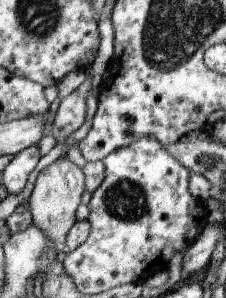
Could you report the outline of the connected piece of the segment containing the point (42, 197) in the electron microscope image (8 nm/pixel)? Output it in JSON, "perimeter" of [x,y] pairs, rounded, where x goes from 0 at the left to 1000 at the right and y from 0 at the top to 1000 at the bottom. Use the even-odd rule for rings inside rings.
{"perimeter":[[[301,534],[248,540],[168,584],[150,641],[119,685],[137,705],[146,752],[177,758],[204,779],[252,839],[283,839],[292,792],[341,745],[336,708],[358,685],[372,641],[376,577]]]}

